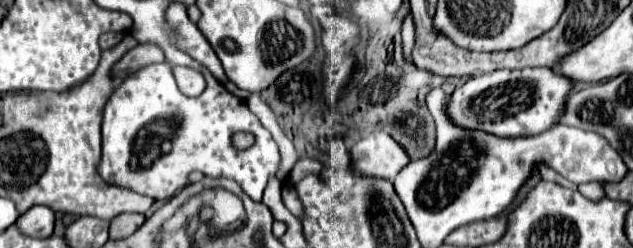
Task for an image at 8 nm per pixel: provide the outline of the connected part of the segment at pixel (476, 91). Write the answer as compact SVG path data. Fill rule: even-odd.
M521 68L521 70L495 70L469 78L463 86L455 88L447 102L447 116L453 124L465 130L481 130L499 138L519 138L545 132L557 124L565 96L571 90L571 80L565 80L553 68Z

